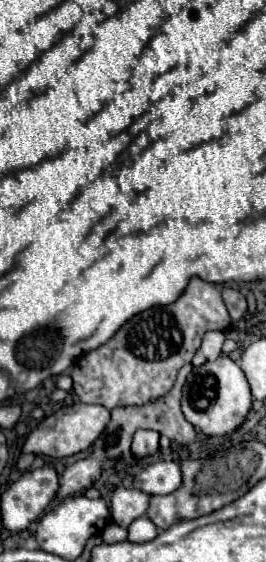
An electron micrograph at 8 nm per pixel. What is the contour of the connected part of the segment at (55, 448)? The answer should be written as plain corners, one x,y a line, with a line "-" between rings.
73,404
73,406
63,406
59,412
51,414
45,418
41,424
51,424
49,428
35,428
29,438
23,444
23,452
33,452
33,454
47,454
55,458
71,456
81,450
87,450
97,436
105,430
109,422
109,410
101,404

